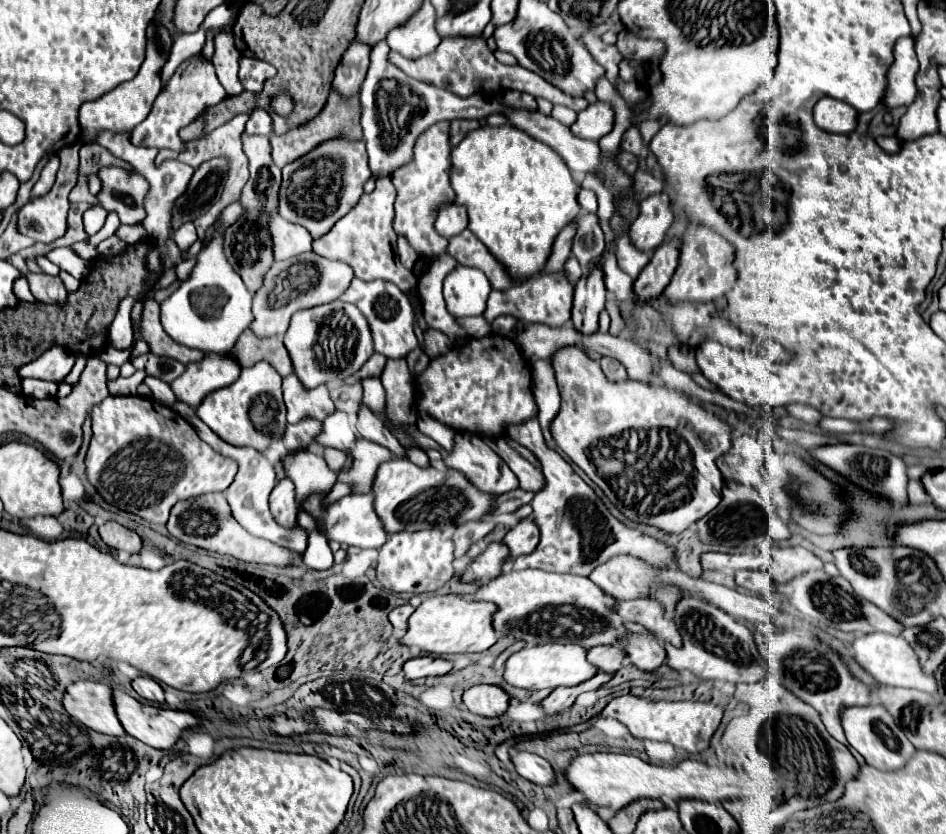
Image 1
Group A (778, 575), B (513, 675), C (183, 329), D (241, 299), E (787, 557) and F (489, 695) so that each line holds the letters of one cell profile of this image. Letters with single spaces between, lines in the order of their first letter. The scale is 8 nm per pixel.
A E
B
C D
F

